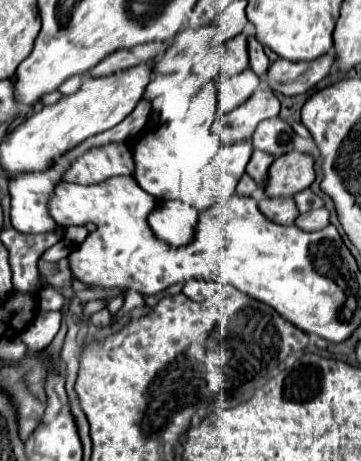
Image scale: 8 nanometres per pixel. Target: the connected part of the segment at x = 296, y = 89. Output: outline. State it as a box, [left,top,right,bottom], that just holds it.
[267,54,335,96]

